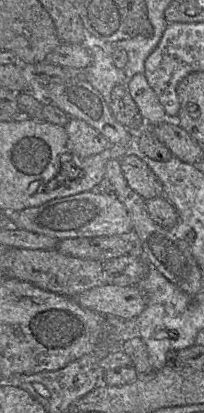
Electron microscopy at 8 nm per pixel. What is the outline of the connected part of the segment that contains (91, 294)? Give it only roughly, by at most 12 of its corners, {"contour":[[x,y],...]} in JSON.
{"contour":[[101,285],[69,298],[83,308],[135,320],[146,306],[137,286]]}

